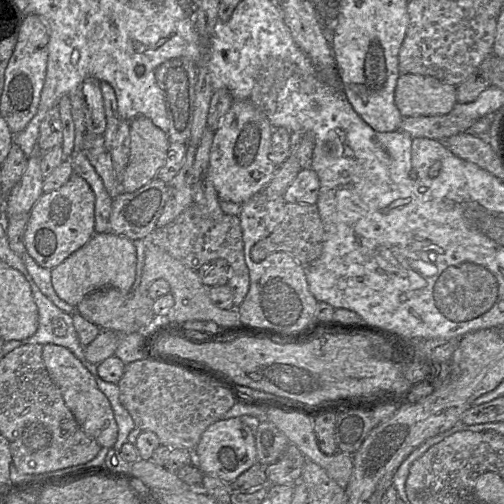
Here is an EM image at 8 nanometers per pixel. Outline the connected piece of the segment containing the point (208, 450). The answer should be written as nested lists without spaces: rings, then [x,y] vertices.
[[[240,417],[223,419],[206,428],[194,449],[193,464],[203,474],[220,478],[225,483],[233,482],[239,475],[257,462],[255,436]]]

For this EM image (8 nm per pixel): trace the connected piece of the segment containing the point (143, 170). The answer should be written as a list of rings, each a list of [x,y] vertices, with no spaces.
[[[149,118],[132,119],[129,161],[122,175],[120,191],[132,193],[154,179],[166,162],[169,145],[168,134]]]

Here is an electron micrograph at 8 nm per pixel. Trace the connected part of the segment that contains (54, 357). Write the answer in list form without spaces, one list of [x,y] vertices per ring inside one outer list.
[[[43,345],[42,359],[52,381],[59,388],[66,406],[82,430],[101,447],[112,448],[117,440],[118,426],[110,402],[98,388],[91,372],[69,349],[60,345]]]

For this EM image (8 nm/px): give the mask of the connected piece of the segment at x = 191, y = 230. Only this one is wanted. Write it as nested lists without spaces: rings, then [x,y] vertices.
[[[193,202],[174,221],[161,228],[156,227],[150,234],[150,241],[195,271],[211,260],[217,258],[227,260],[232,268],[232,276],[227,285],[233,294],[234,307],[238,308],[241,305],[249,290],[250,276],[244,258],[239,216],[224,214],[221,219],[204,217],[199,206]]]

